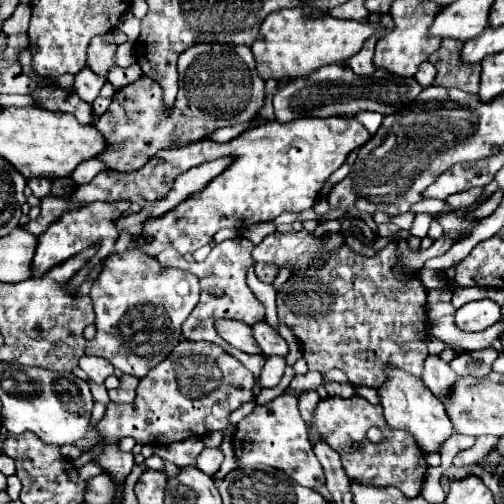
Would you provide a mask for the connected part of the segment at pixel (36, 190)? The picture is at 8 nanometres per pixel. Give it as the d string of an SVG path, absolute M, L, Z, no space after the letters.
M29 180L29 188L31 188L31 192L33 192L33 196L37 196L37 198L43 198L43 196L47 196L47 192L51 192L51 180Z

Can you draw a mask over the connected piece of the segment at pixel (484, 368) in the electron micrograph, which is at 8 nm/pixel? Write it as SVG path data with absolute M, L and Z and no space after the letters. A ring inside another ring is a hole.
M485 348L485 350L477 350L477 352L469 352L469 354L459 354L451 362L451 368L457 372L457 376L483 378L491 372L491 364L497 356L499 356L499 352L495 348Z

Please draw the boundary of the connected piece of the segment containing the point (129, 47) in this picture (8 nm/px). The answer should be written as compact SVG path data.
M127 41L126 43L119 45L115 52L115 66L121 66L121 68L127 68L135 64L137 56L135 56L135 43Z

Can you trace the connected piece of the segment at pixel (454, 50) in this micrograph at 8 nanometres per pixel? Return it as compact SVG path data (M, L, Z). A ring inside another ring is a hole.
M445 38L441 48L429 56L429 62L437 68L435 86L443 88L459 88L471 94L479 94L479 74L481 64L467 64L461 60L459 52L463 50L463 42L455 38Z

